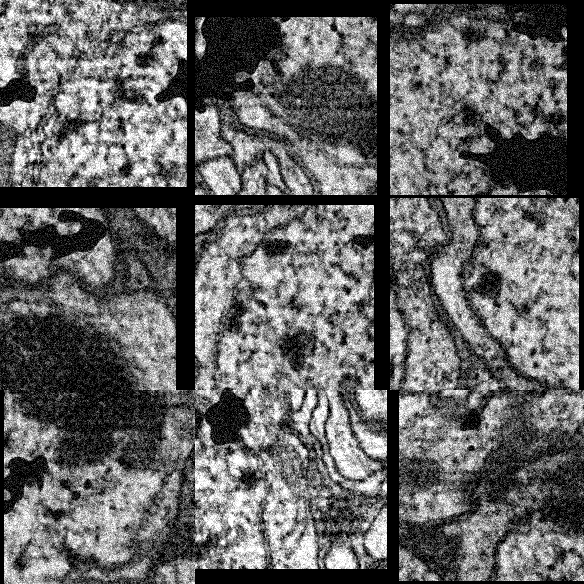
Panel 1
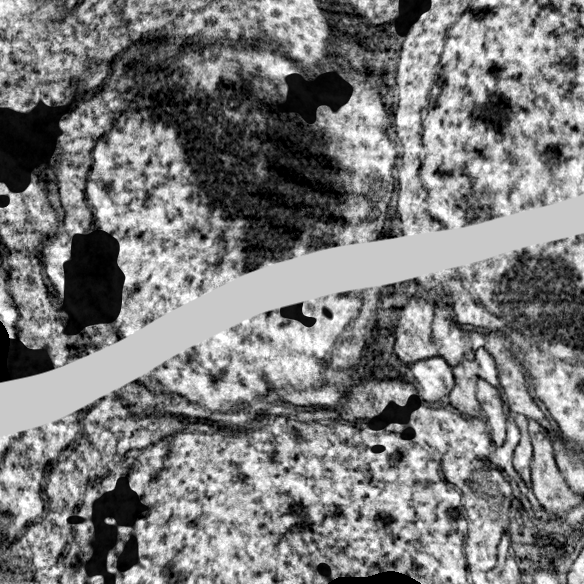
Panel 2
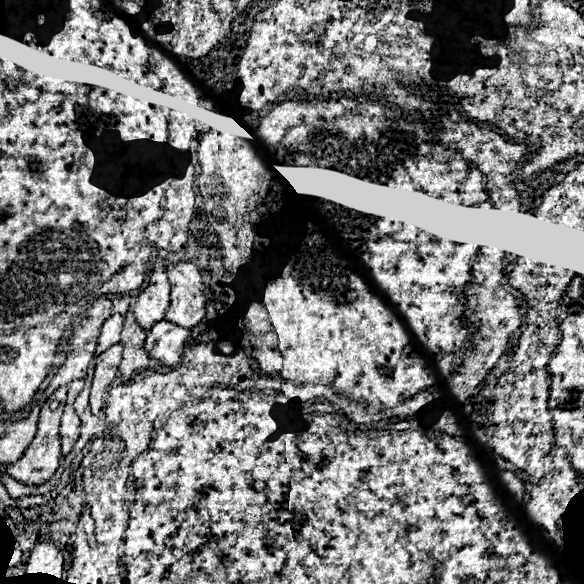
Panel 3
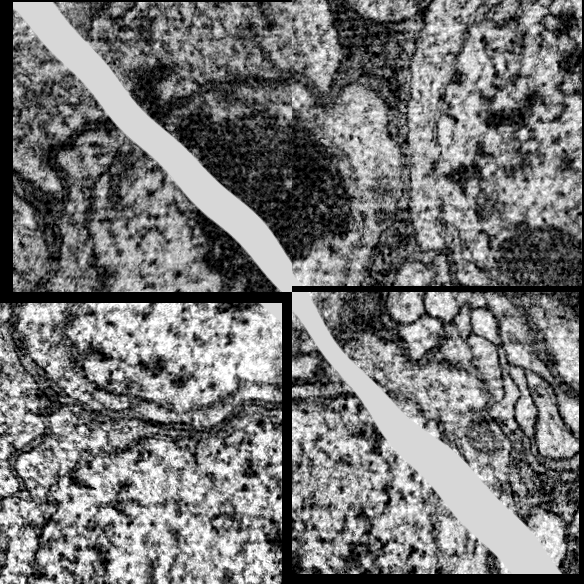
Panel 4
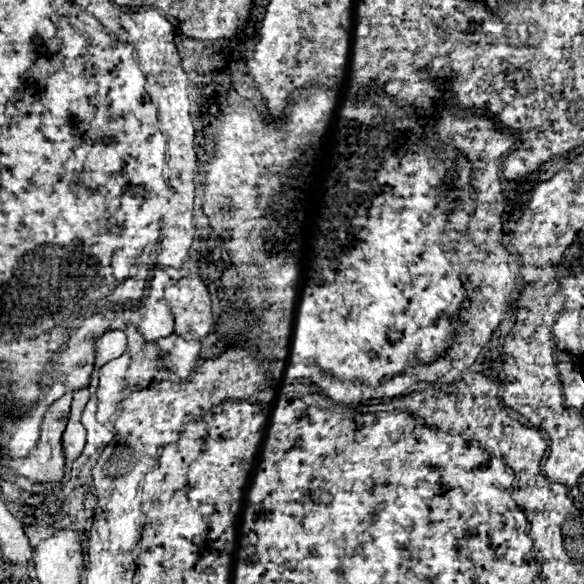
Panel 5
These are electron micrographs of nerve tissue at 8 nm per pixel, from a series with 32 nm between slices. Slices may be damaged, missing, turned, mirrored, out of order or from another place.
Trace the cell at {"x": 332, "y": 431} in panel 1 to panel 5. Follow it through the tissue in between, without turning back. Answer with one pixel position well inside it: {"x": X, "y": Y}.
{"x": 43, "y": 464}

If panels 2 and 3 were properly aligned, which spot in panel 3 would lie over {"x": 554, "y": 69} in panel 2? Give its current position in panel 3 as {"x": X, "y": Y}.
{"x": 26, "y": 91}

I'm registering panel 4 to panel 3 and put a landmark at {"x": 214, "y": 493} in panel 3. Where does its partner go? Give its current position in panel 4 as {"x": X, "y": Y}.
{"x": 351, "y": 514}

